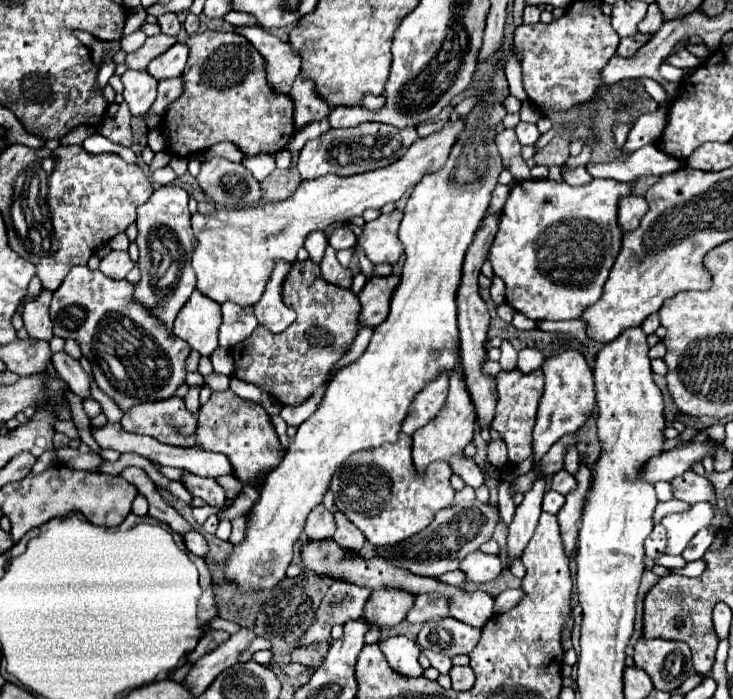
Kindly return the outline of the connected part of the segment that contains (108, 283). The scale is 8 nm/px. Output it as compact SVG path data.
M74 266L50 304L54 334L72 338L80 346L92 364L98 388L114 398L124 412L142 402L174 396L178 386L184 384L184 364L190 354L190 346L172 338L158 318L134 302L132 292L134 284L126 280L112 280L100 270Z

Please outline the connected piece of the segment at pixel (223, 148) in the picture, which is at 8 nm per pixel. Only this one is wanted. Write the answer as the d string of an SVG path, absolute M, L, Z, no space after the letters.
M222 142L211 146L204 151L204 154L200 155L199 159L202 161L204 159L213 157L222 157L230 160L231 162L240 163L243 159L243 154L237 146L232 143Z

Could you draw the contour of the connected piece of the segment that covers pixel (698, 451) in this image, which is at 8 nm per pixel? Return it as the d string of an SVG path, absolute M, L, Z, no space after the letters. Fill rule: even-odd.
M714 440L702 442L702 444L690 444L690 442L680 442L674 450L668 450L656 458L652 458L646 464L646 470L642 472L642 478L646 482L660 482L666 480L670 482L672 478L684 474L694 462L700 462L706 454L714 452Z

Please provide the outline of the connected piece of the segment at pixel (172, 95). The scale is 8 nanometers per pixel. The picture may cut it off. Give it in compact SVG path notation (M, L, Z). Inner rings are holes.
M174 78L174 80L162 80L158 84L158 98L156 102L150 106L150 110L146 114L142 114L142 118L146 118L148 114L158 114L164 116L168 106L182 94L182 78Z

